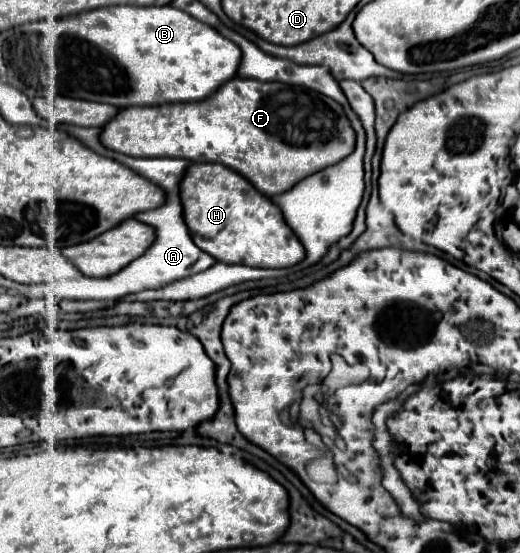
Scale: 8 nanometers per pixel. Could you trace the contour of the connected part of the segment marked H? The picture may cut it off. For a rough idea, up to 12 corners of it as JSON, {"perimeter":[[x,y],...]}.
{"perimeter":[[191,165],[181,201],[221,263],[283,269],[305,247],[225,165]]}

